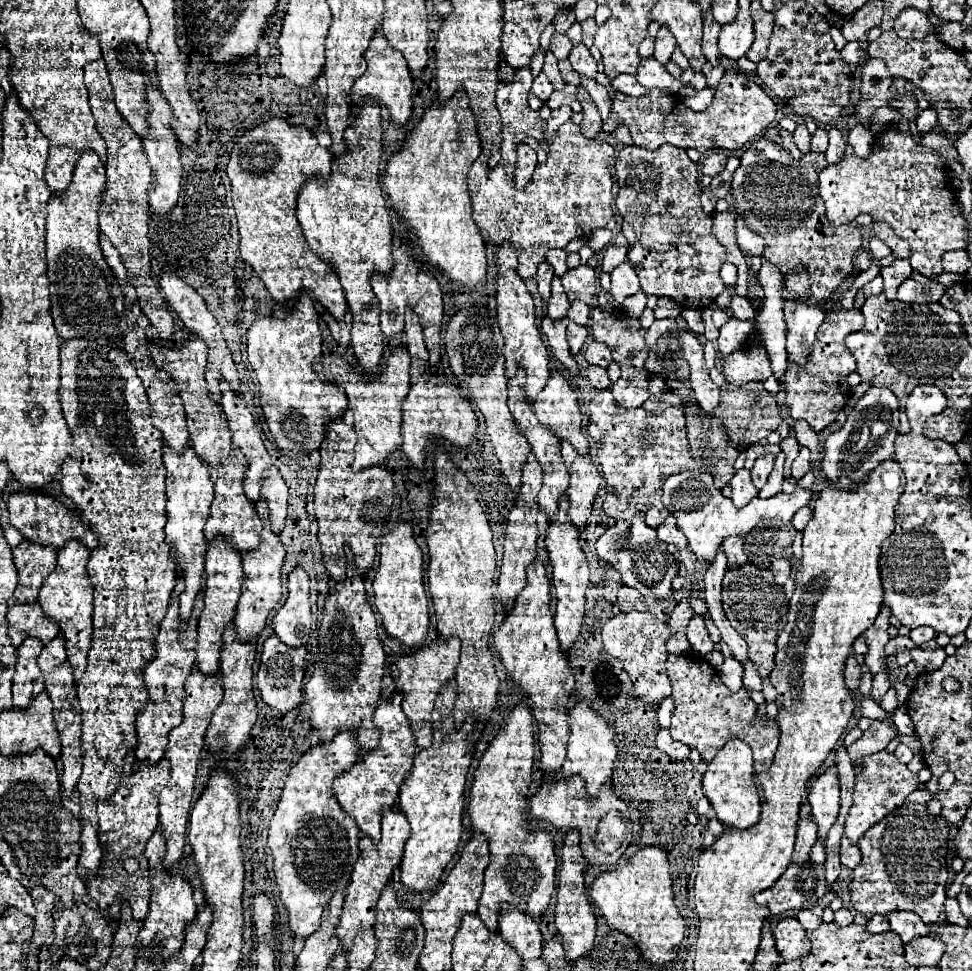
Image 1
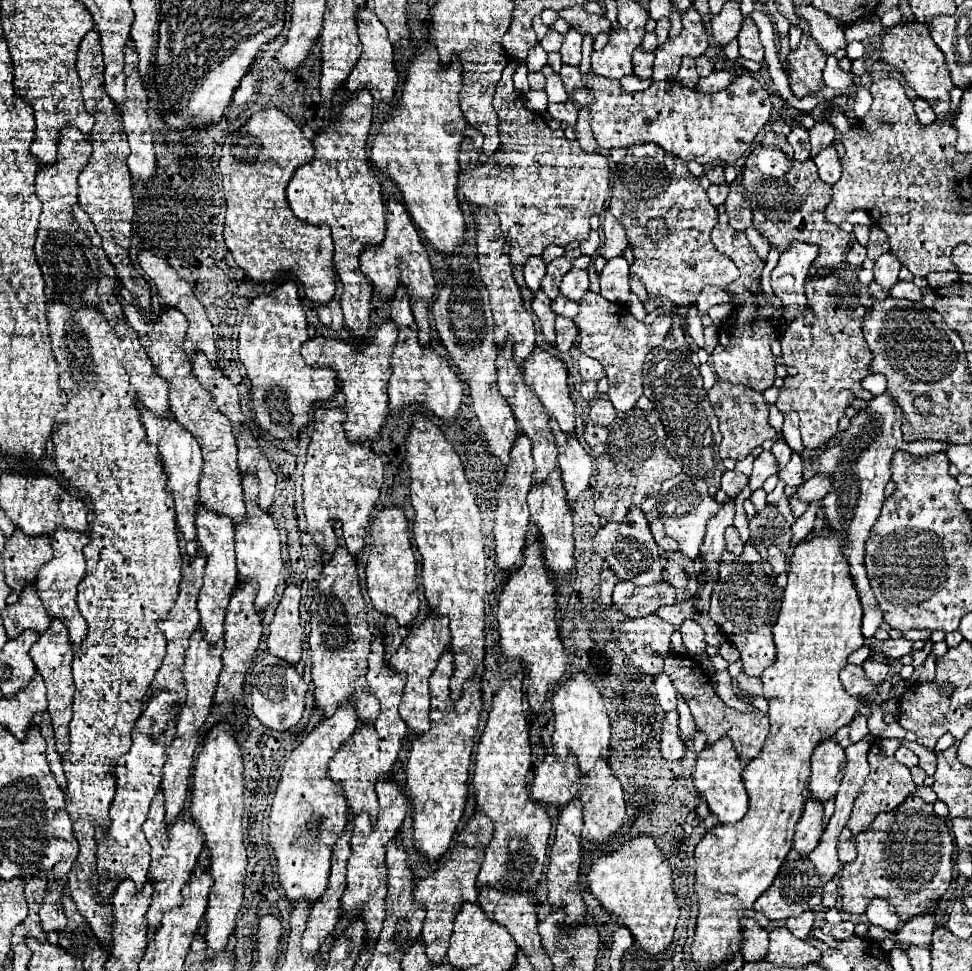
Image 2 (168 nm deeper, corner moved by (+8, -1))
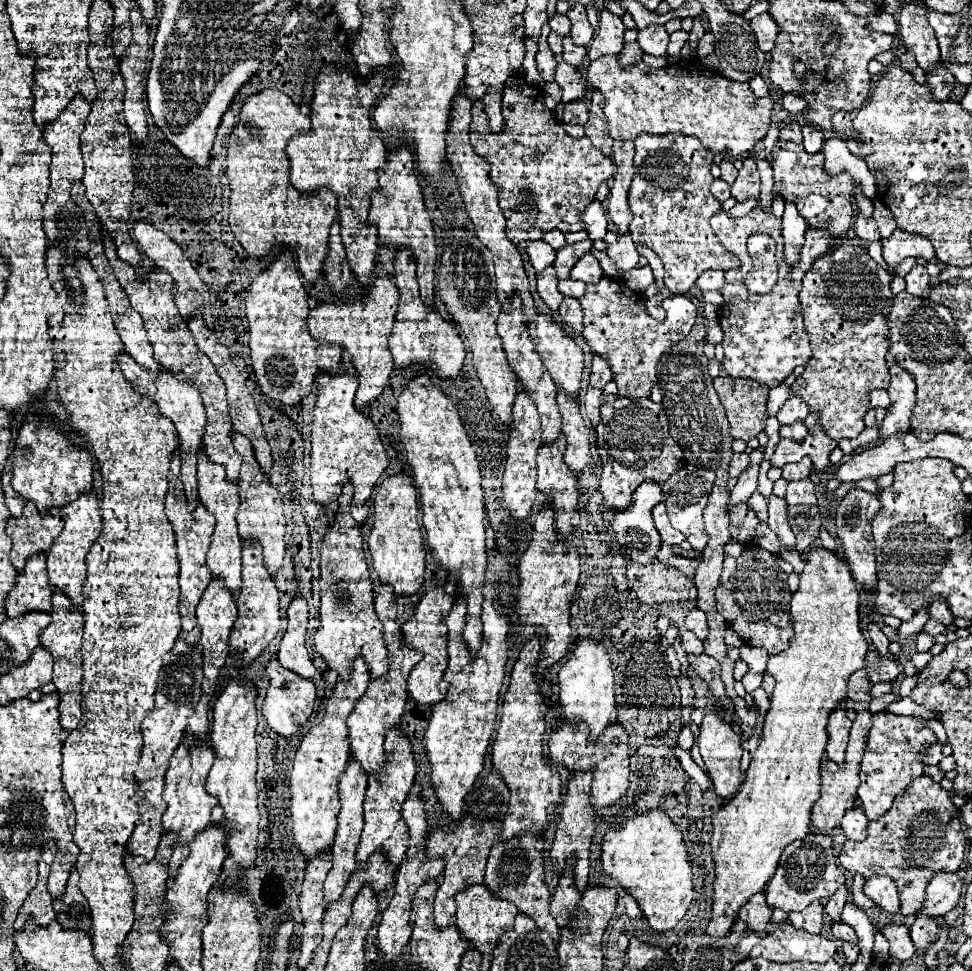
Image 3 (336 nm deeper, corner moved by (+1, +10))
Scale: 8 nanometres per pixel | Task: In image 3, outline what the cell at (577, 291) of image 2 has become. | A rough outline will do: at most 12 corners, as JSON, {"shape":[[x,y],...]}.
{"shape":[[586,252],[570,272],[572,280],[596,284],[602,268],[592,252]]}

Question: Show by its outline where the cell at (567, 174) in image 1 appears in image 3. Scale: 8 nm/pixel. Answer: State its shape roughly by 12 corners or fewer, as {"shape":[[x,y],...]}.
{"shape":[[508,78],[490,178],[514,244],[578,232],[616,166]]}

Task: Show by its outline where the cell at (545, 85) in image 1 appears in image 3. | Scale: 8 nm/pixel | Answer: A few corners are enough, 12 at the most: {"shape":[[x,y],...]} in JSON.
{"shape":[[549,24],[538,40],[538,72],[546,82],[554,82],[556,58],[548,46]]}

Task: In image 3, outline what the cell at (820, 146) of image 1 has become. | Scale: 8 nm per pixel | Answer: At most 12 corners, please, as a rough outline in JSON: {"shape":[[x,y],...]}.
{"shape":[[848,112],[832,118],[834,132],[844,140],[860,140]]}

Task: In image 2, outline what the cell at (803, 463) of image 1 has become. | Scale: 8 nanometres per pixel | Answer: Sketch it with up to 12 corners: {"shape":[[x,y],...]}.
{"shape":[[791,455],[787,467],[779,471],[779,479],[785,485],[799,487],[801,477],[801,457]]}

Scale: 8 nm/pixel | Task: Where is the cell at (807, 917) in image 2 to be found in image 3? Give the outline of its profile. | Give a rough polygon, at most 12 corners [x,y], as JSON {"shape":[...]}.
{"shape":[[812,902],[788,918],[794,928],[820,934],[824,906]]}

